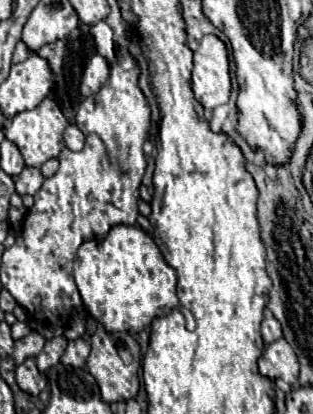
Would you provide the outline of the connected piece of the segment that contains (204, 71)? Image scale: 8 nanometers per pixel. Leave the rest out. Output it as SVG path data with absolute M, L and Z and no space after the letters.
M205 35L193 55L193 93L207 111L229 101L229 57L217 35Z

